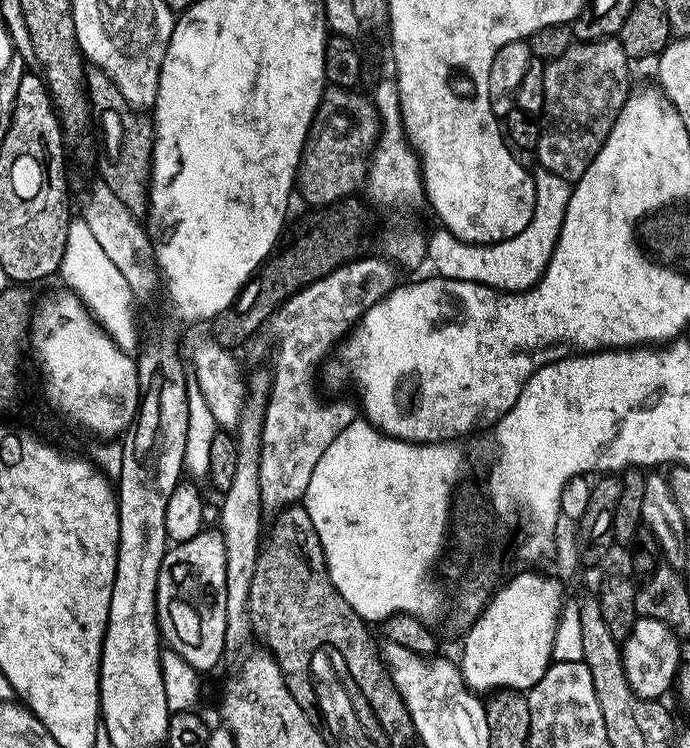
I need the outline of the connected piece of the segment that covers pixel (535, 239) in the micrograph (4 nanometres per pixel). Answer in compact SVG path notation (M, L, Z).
M537 167L532 181L536 191L534 214L526 230L514 238L506 238L497 244L471 244L462 242L449 228L443 226L437 227L437 232L429 240L412 228L392 228L384 240L384 248L389 252L385 253L397 265L416 268L428 252L429 262L436 267L433 268L435 275L445 276L447 280L478 282L500 292L524 292L540 281L541 274L550 262L572 193L569 181L545 168Z

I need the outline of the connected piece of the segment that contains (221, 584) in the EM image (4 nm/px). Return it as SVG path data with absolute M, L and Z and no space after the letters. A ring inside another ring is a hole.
M202 530L194 538L181 540L169 547L162 558L162 570L158 570L158 588L156 590L156 621L160 627L163 643L173 652L195 668L197 673L204 674L225 655L224 639L226 638L226 546L223 534L219 530Z

